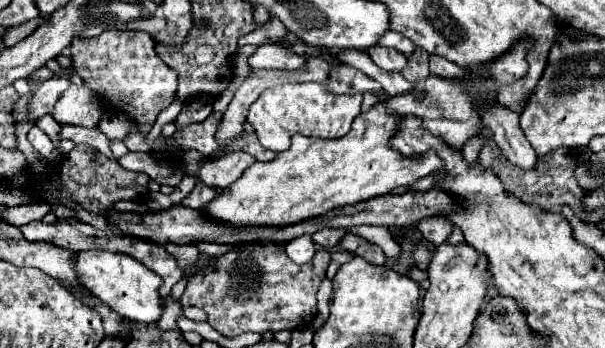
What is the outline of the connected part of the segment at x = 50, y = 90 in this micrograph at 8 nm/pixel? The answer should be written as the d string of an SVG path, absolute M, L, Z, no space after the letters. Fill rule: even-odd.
M54 77L54 79L44 81L34 93L30 93L30 99L28 99L28 121L36 123L44 115L52 113L54 103L62 95L62 91L68 89L68 87L70 87L70 81L66 77Z

